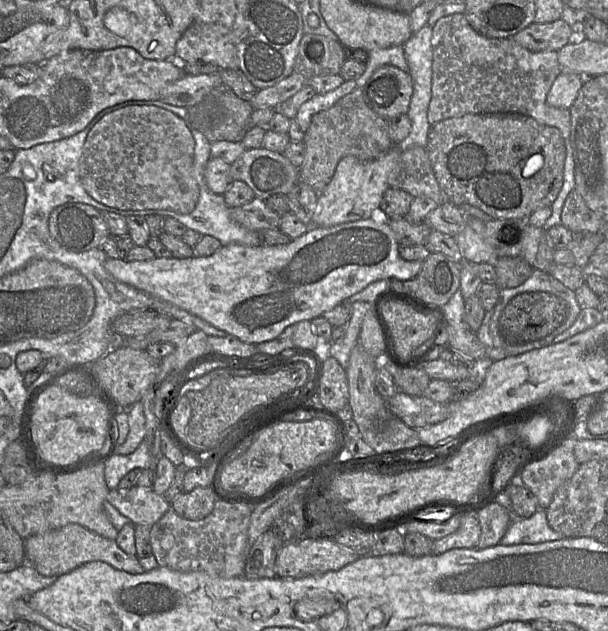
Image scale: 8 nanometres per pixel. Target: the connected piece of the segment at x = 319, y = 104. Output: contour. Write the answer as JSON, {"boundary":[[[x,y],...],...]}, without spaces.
{"boundary":[[[344,81],[336,89],[320,93],[304,102],[296,115],[296,120],[300,129],[305,133],[310,126],[312,117],[320,111],[326,110],[333,106],[343,96],[351,93],[357,87],[356,81]]]}

